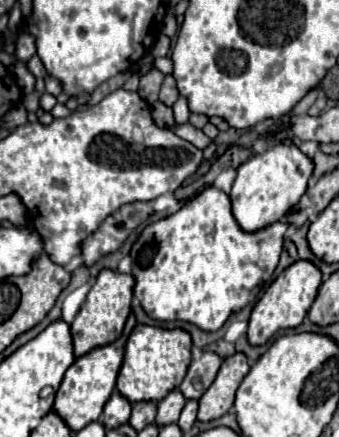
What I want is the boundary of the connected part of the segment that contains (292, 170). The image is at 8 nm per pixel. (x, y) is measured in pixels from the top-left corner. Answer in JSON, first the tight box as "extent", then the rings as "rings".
{"extent":[231,143,313,231],"rings":[[[277,143],[263,153],[253,155],[237,169],[237,177],[231,189],[233,215],[243,231],[263,229],[279,219],[301,199],[307,189],[307,181],[313,173],[313,161],[295,145]]]}

